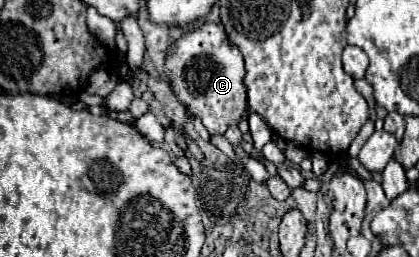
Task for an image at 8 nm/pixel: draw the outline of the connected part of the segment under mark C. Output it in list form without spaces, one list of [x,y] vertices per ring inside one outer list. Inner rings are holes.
[[[203,23],[189,33],[183,33],[167,51],[165,73],[175,97],[189,113],[201,117],[209,133],[225,133],[231,123],[239,123],[247,107],[247,89],[243,85],[243,57],[227,39],[227,33],[217,23]]]

